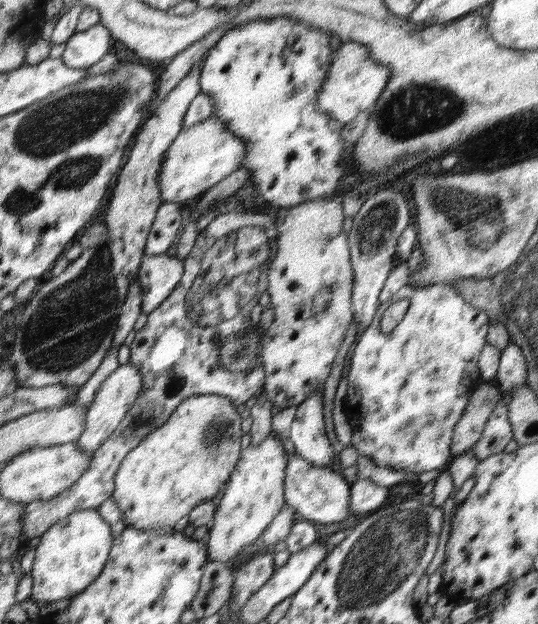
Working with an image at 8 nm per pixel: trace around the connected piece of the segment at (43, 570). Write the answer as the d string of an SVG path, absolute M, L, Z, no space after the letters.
M98 509L74 512L58 520L34 541L35 560L29 573L33 581L31 597L45 603L75 597L100 575L110 559L110 547L112 531L110 525L98 515Z

